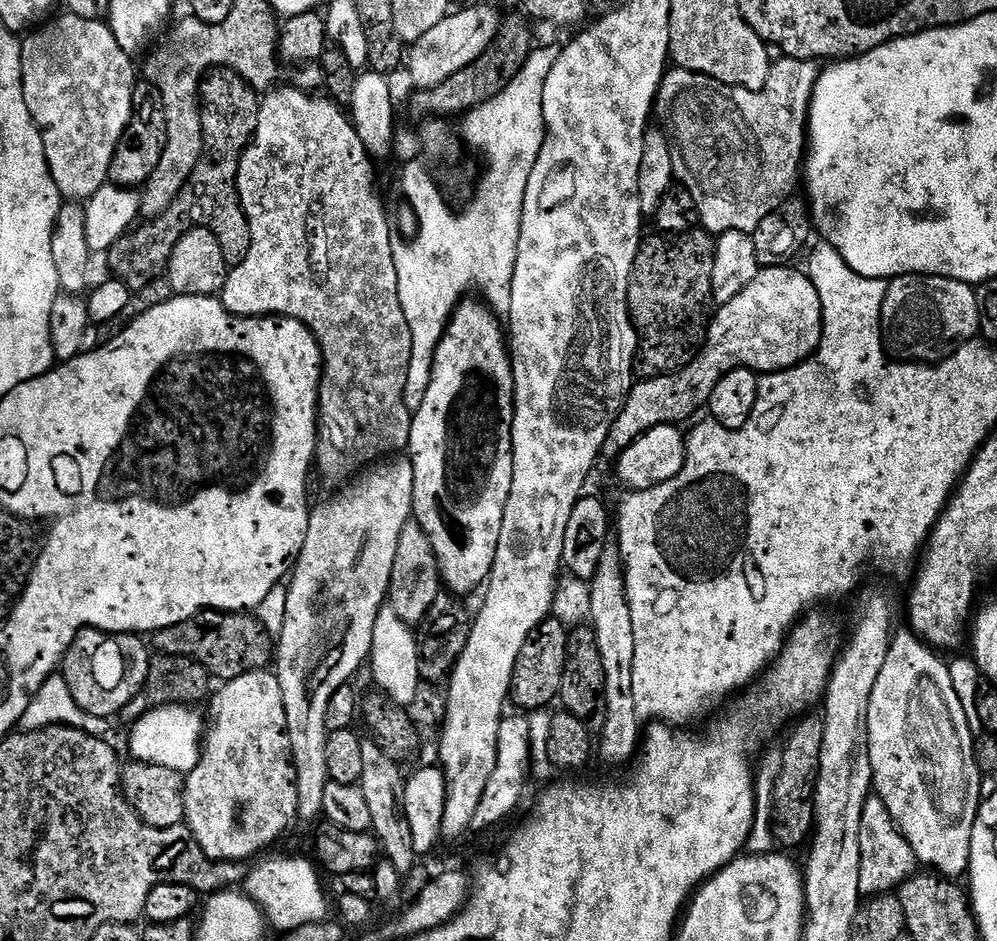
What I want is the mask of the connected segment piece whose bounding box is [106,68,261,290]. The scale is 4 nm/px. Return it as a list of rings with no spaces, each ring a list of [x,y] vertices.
[[[209,68],[200,81],[199,101],[200,125],[204,131],[204,152],[200,155],[198,166],[194,166],[186,186],[161,216],[133,227],[122,238],[118,238],[118,242],[114,242],[114,246],[106,253],[108,268],[112,271],[109,273],[130,289],[139,290],[150,286],[154,280],[161,279],[168,271],[170,254],[174,246],[178,246],[178,238],[182,238],[182,234],[186,234],[191,229],[209,229],[215,233],[230,268],[241,265],[246,254],[250,254],[250,226],[241,205],[236,179],[240,169],[241,153],[252,143],[252,138],[256,134],[261,97],[234,70]]]

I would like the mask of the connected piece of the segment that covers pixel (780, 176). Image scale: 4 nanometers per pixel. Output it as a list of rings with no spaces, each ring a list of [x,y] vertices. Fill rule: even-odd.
[[[784,56],[773,63],[764,91],[751,92],[685,68],[672,66],[665,71],[664,81],[656,92],[654,116],[665,124],[663,127],[674,141],[679,156],[674,176],[682,187],[690,190],[698,206],[703,231],[750,234],[766,214],[778,210],[778,206],[795,193],[792,191],[801,183],[806,159],[808,106],[812,102],[812,87],[820,73],[817,61]]]

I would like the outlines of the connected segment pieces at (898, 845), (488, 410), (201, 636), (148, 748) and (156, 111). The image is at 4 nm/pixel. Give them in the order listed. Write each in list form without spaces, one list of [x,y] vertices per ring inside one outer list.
[[[871,795],[862,806],[862,830],[858,834],[860,847],[860,869],[858,886],[861,897],[883,896],[899,889],[900,885],[917,871],[918,861],[910,842],[900,833],[900,825],[890,818],[886,802],[878,795]]]
[[[468,298],[452,314],[448,322],[448,328],[436,347],[436,353],[432,359],[432,373],[426,390],[426,398],[422,398],[422,406],[412,417],[412,429],[410,430],[410,442],[406,452],[414,466],[414,494],[412,495],[412,514],[415,523],[426,530],[426,534],[432,543],[432,549],[436,555],[436,561],[440,567],[440,579],[446,585],[447,591],[453,594],[465,594],[472,592],[476,587],[488,579],[494,566],[494,558],[498,550],[498,534],[502,534],[502,518],[506,510],[506,502],[510,498],[510,486],[514,478],[514,458],[512,457],[512,415],[516,405],[516,391],[514,390],[514,374],[512,373],[512,358],[510,344],[506,339],[505,329],[498,321],[497,313],[485,306],[479,299]]]
[[[199,612],[186,622],[158,630],[151,637],[150,644],[157,653],[197,660],[209,677],[216,679],[217,676],[220,682],[267,669],[274,660],[274,637],[255,615],[248,612]]]
[[[168,704],[165,708],[152,708],[145,712],[131,725],[132,733],[128,736],[131,759],[142,764],[166,766],[181,774],[192,772],[200,761],[206,735],[206,720],[204,724],[203,718],[196,711],[192,706]]]
[[[147,82],[137,83],[133,90],[133,108],[132,117],[129,124],[125,128],[125,132],[121,136],[121,140],[117,144],[116,153],[113,161],[110,162],[108,179],[116,187],[125,190],[136,190],[148,183],[148,180],[154,174],[154,170],[158,167],[158,161],[162,159],[162,150],[166,146],[166,110],[162,106],[162,94],[158,94],[158,90],[154,85]]]

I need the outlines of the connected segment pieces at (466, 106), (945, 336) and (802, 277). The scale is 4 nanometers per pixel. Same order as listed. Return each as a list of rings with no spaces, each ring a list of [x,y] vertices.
[[[522,14],[507,15],[500,23],[494,42],[483,52],[482,57],[438,87],[419,91],[410,106],[411,112],[419,118],[452,118],[454,114],[467,114],[480,108],[490,98],[497,97],[514,80],[533,50],[530,26],[531,21]]]
[[[898,276],[888,286],[888,293],[880,307],[880,337],[889,357],[913,364],[939,364],[948,359],[969,340],[977,339],[980,331],[976,288],[966,282],[945,276]]]
[[[791,267],[761,268],[754,282],[738,294],[738,298],[730,298],[730,302],[719,305],[715,309],[708,325],[708,335],[704,347],[700,349],[695,360],[680,369],[670,372],[667,376],[656,376],[652,380],[640,380],[633,383],[628,393],[623,410],[618,414],[614,426],[610,426],[610,434],[604,443],[603,455],[611,458],[619,457],[621,452],[632,445],[643,432],[649,432],[654,426],[663,424],[679,425],[680,420],[688,420],[699,408],[707,405],[714,386],[730,370],[750,368],[757,374],[781,372],[808,360],[816,352],[822,338],[822,302],[818,298],[818,290],[814,290],[814,282],[803,271],[791,272]]]

